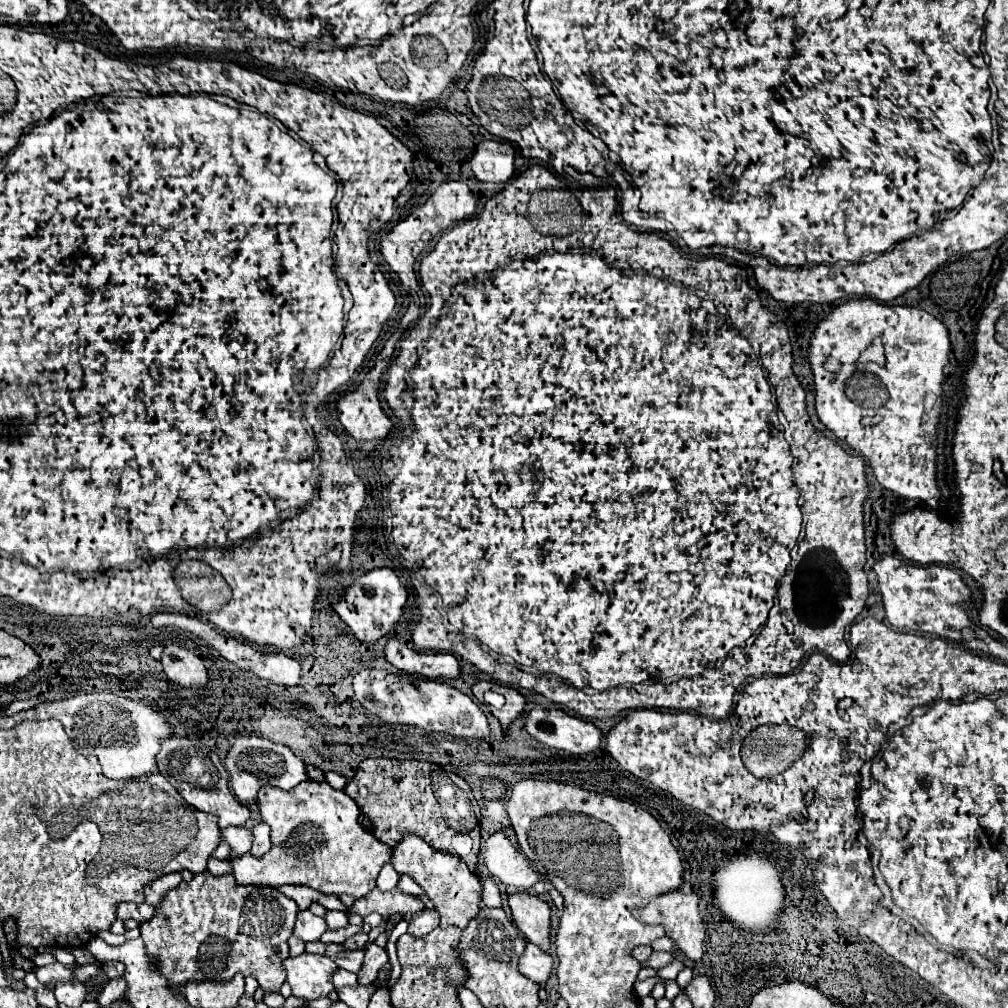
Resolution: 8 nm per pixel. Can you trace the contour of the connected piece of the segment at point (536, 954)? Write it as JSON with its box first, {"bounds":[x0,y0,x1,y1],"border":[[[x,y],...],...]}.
{"bounds":[519,942,553,986],"border":[[[529,942],[525,946],[523,956],[519,958],[519,972],[541,986],[549,980],[551,968],[553,968],[553,958]]]}

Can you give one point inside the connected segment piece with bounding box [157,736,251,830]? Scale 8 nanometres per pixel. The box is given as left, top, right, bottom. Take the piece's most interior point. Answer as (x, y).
(196, 773)

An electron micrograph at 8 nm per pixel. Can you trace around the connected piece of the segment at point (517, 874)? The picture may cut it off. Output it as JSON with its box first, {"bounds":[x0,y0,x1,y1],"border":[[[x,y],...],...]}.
{"bounds":[481,832,539,890],"border":[[[501,832],[489,836],[483,842],[481,858],[487,870],[505,886],[527,890],[539,882],[539,874],[533,866],[529,866],[527,856],[521,854]]]}

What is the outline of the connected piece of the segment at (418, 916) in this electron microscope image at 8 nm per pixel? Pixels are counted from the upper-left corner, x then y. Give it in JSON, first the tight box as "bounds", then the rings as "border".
{"bounds":[407,910,439,938],"border":[[[421,910],[421,912],[415,912],[409,920],[409,928],[407,932],[415,938],[421,938],[425,934],[429,934],[433,928],[439,926],[439,916],[435,910]]]}

